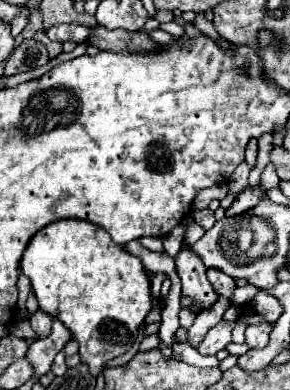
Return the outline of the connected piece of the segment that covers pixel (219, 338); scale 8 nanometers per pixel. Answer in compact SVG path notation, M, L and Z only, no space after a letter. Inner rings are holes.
M221 321L219 325L215 325L205 339L197 345L197 351L201 355L215 355L217 351L221 351L229 341L231 341L231 331L233 331L233 323L229 321Z

